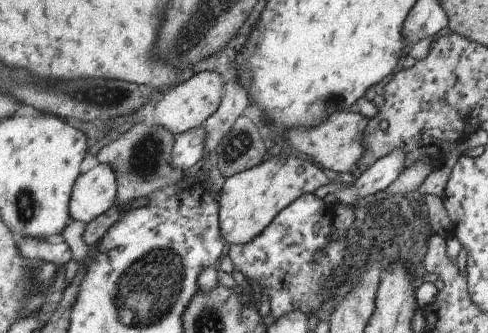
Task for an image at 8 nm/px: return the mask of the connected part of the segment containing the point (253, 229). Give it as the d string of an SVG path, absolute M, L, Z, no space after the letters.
M294 149L287 155L285 153L277 153L271 157L266 155L261 163L251 169L225 178L225 183L219 193L218 231L220 237L229 245L249 243L293 199L333 182L343 182L343 178L328 179L319 167L313 165L311 160L298 152L295 153Z

